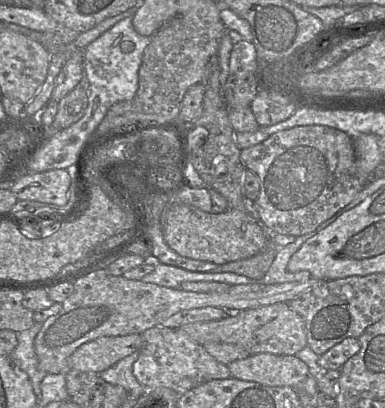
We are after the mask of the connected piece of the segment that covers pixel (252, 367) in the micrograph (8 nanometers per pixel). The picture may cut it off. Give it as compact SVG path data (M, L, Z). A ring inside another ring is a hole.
M259 353L229 363L230 376L269 387L297 387L310 375L308 366L295 355Z

